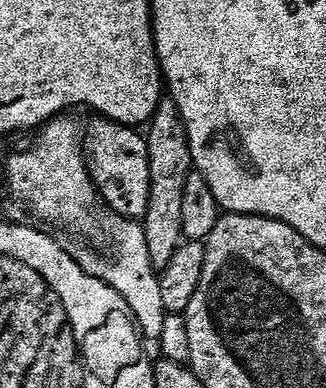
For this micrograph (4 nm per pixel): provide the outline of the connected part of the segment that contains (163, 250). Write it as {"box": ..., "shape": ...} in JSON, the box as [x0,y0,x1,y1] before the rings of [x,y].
{"box":[144,99,195,270],"shape":[[[163,99],[154,111],[154,119],[148,125],[146,145],[150,151],[150,202],[144,217],[144,227],[148,238],[148,254],[155,269],[161,270],[172,262],[176,250],[184,243],[184,186],[188,186],[190,173],[195,171],[186,123],[173,99]]]}

